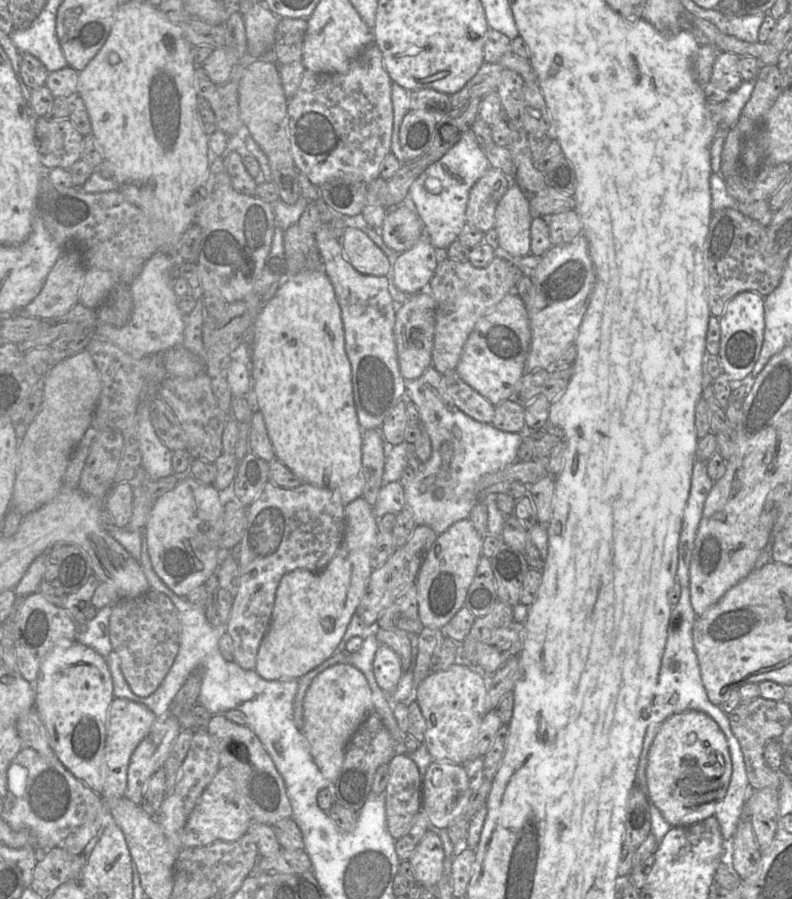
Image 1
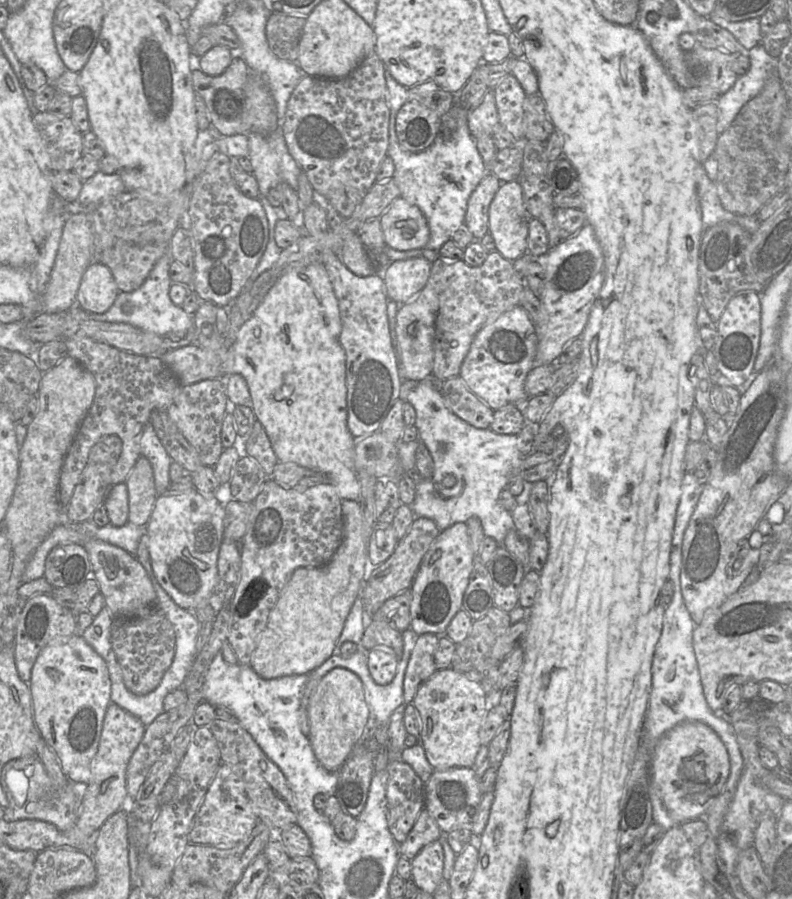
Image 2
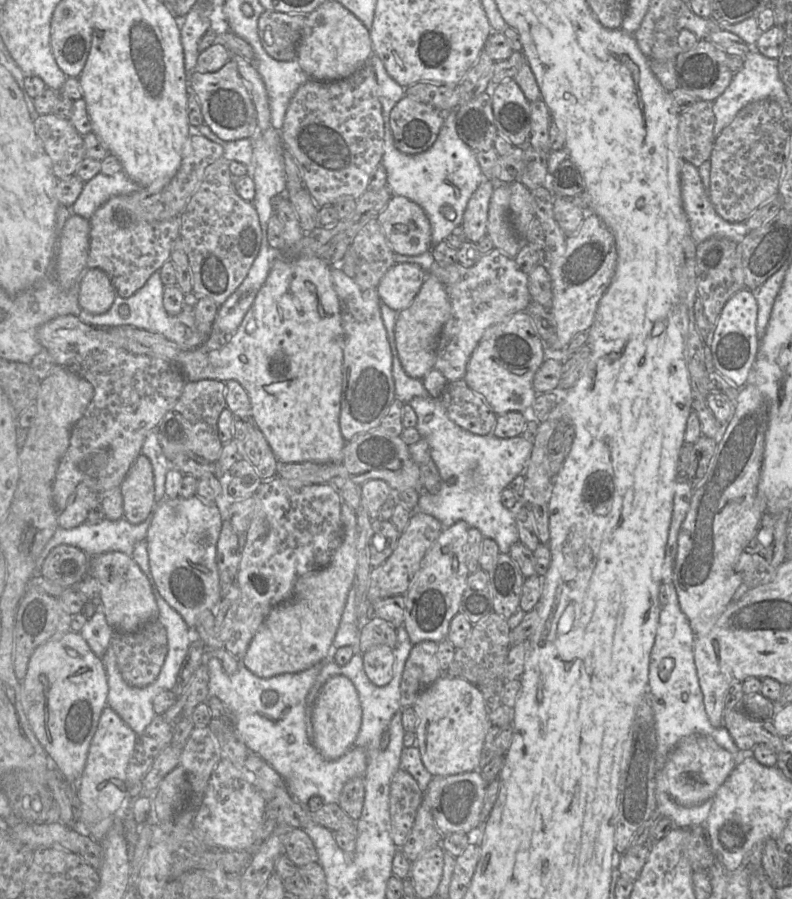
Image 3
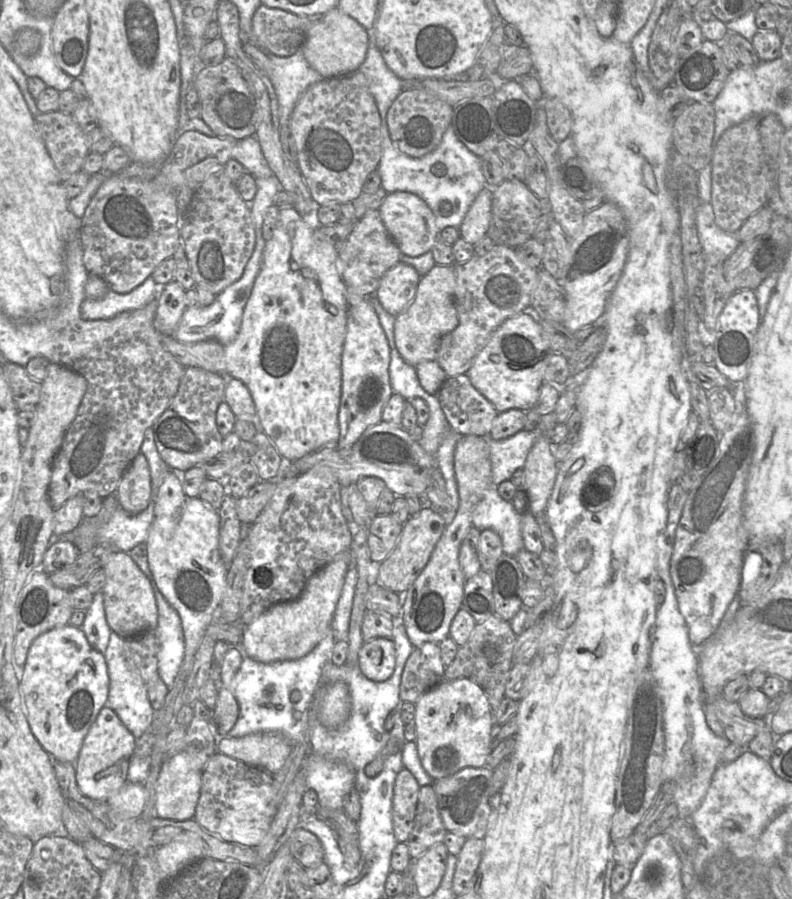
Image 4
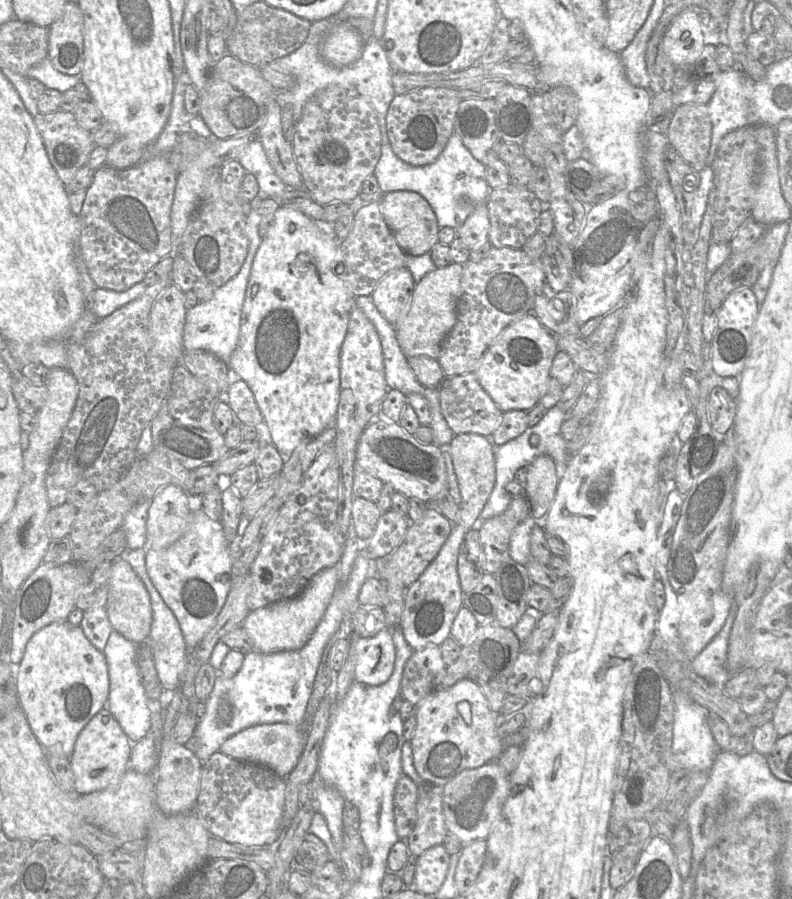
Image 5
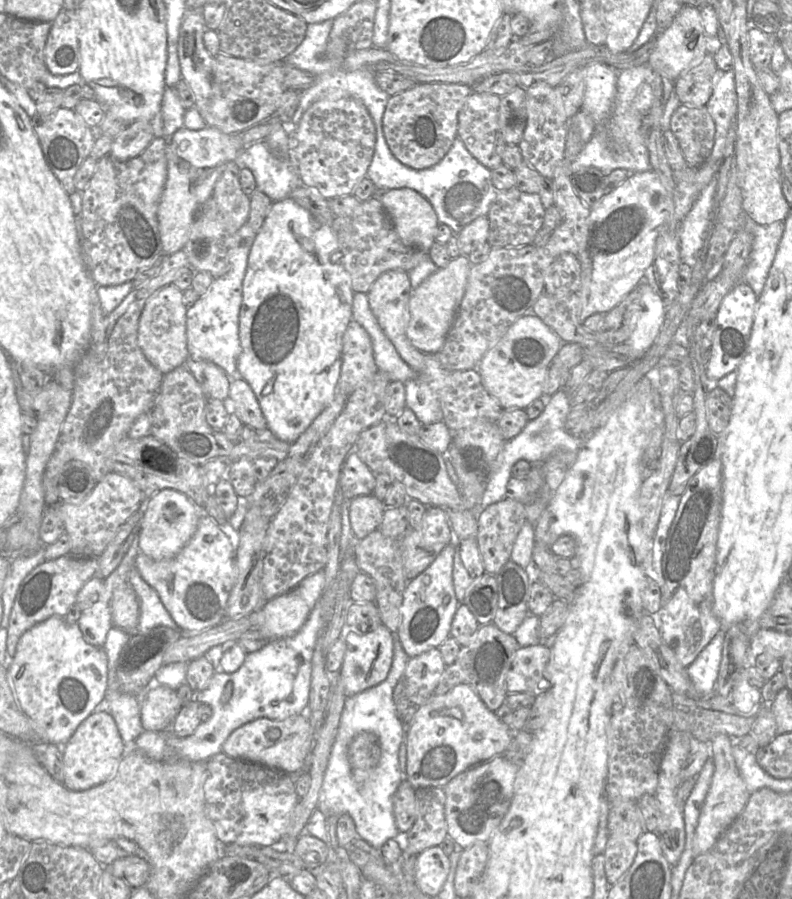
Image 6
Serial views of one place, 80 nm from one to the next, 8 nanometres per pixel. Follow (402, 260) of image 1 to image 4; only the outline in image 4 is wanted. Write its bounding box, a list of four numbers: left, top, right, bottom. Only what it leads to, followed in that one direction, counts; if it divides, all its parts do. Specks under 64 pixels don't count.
[374,262,420,317]

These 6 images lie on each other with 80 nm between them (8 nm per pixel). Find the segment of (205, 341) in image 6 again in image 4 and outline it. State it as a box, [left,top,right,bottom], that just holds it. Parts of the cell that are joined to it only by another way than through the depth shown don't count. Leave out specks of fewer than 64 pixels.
[173,201,266,346]

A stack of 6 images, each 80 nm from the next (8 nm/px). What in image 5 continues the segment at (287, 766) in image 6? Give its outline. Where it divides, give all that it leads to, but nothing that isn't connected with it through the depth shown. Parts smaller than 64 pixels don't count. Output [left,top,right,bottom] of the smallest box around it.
[219,723,305,779]

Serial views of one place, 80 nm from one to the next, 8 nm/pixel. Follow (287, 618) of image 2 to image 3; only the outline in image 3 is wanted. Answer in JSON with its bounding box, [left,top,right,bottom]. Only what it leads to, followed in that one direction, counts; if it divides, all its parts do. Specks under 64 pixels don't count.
[242,502,357,678]

